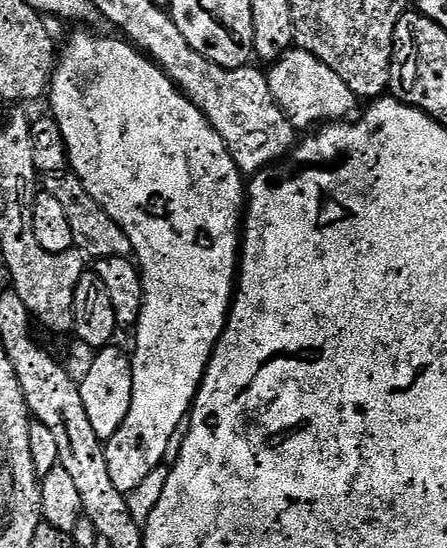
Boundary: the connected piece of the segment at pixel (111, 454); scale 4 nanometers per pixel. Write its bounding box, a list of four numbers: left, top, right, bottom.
[47,38,243,492]

